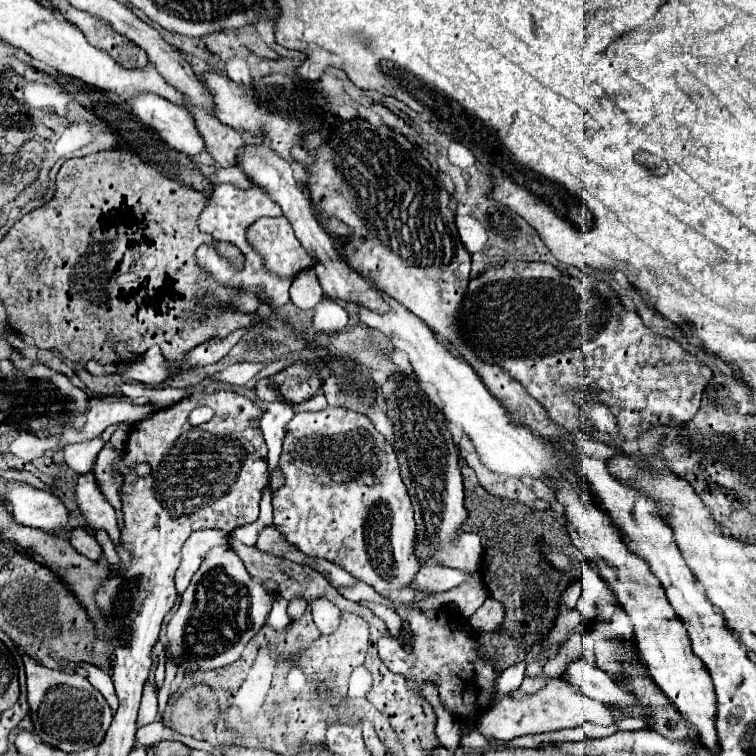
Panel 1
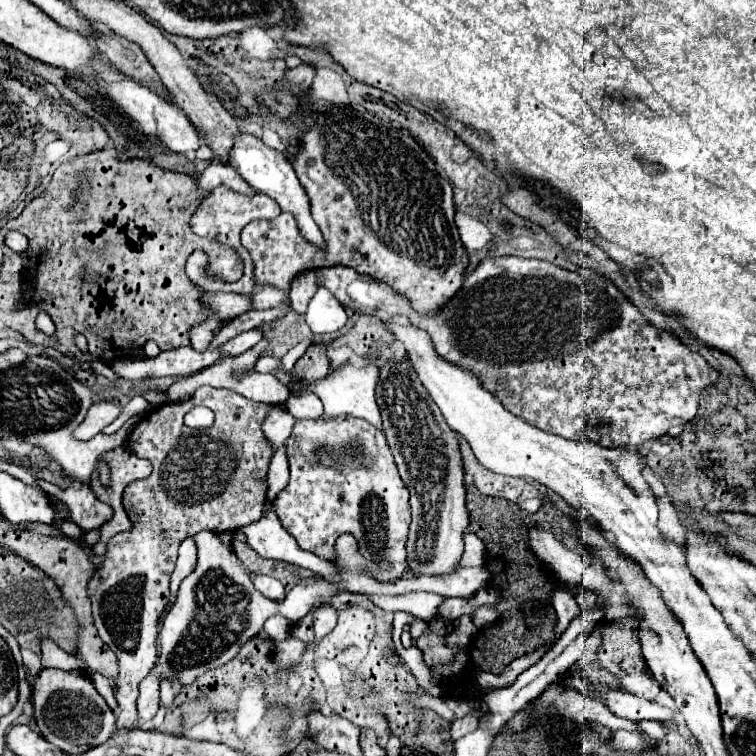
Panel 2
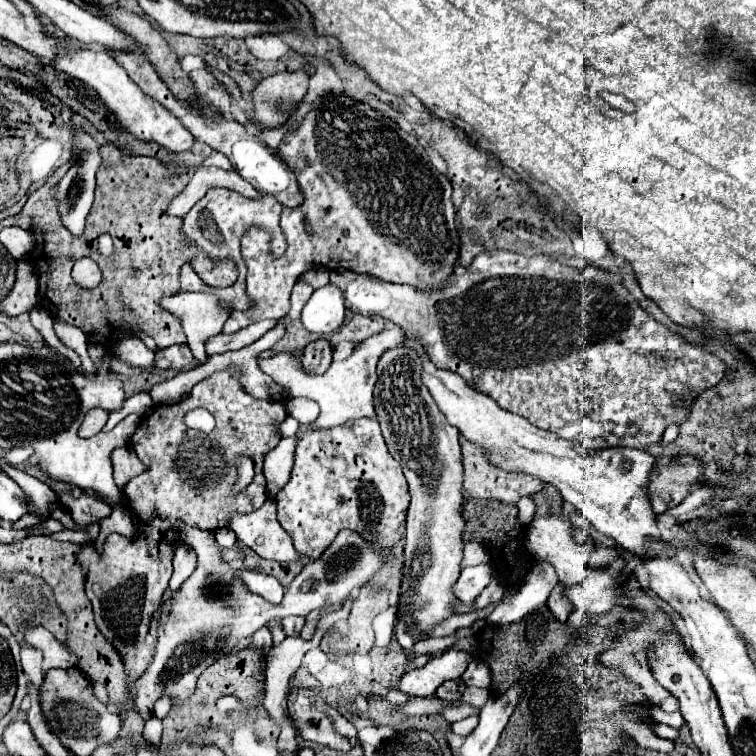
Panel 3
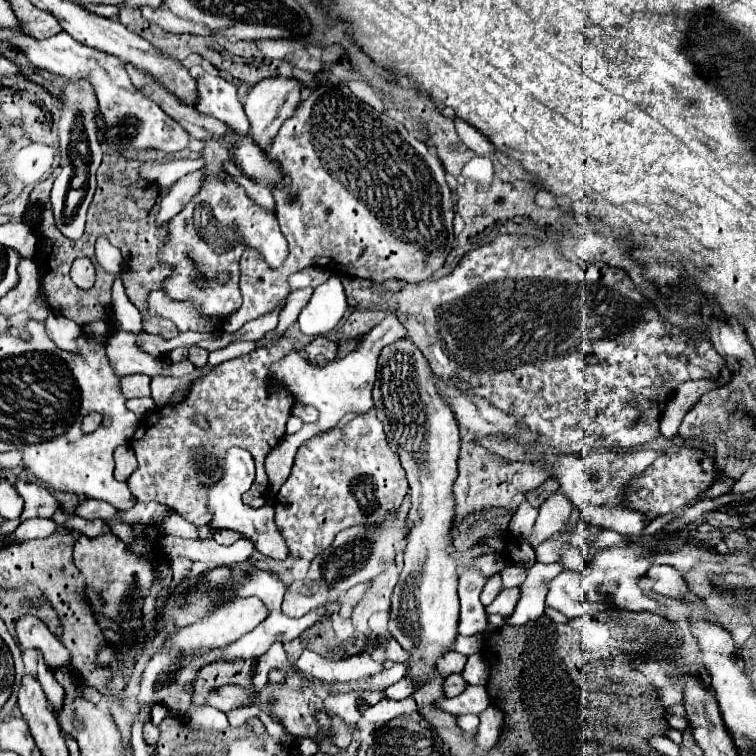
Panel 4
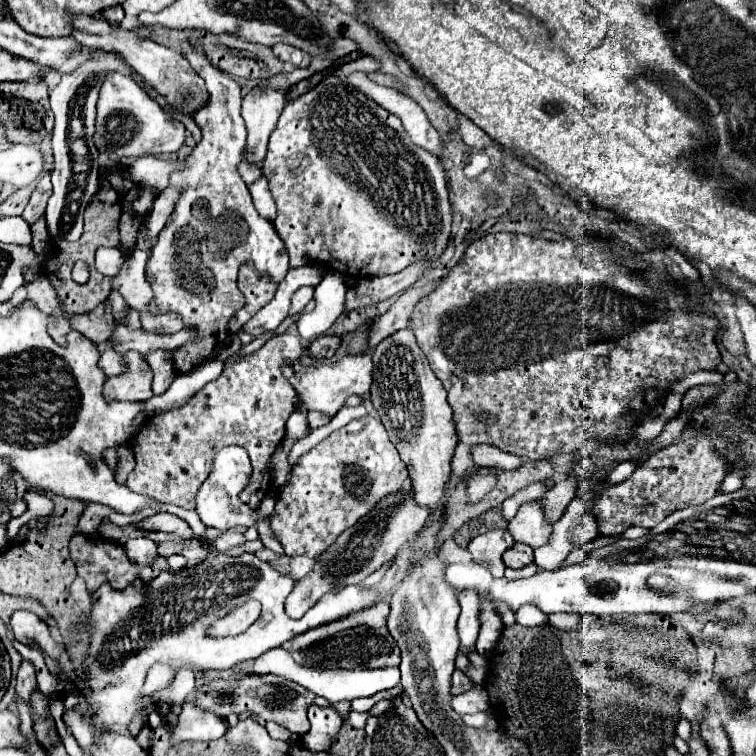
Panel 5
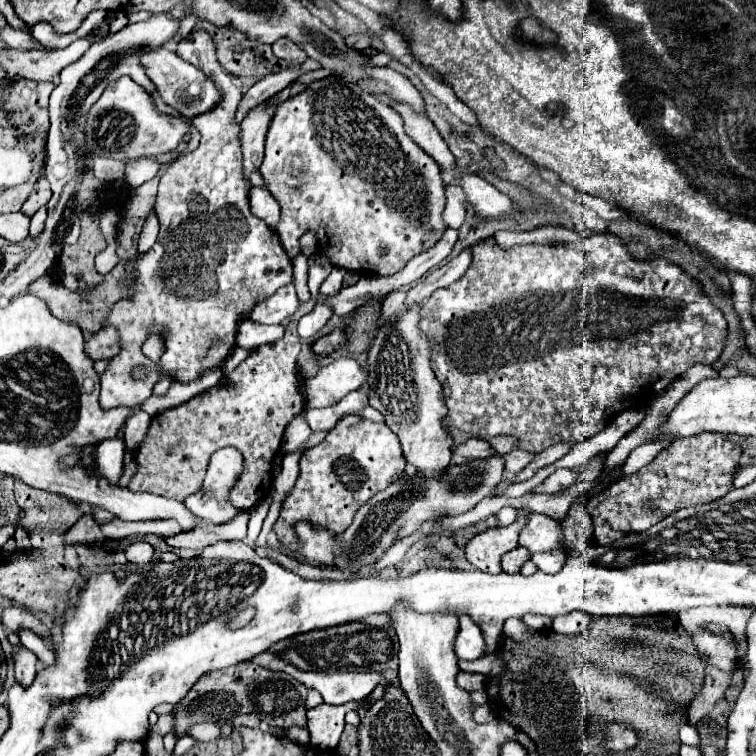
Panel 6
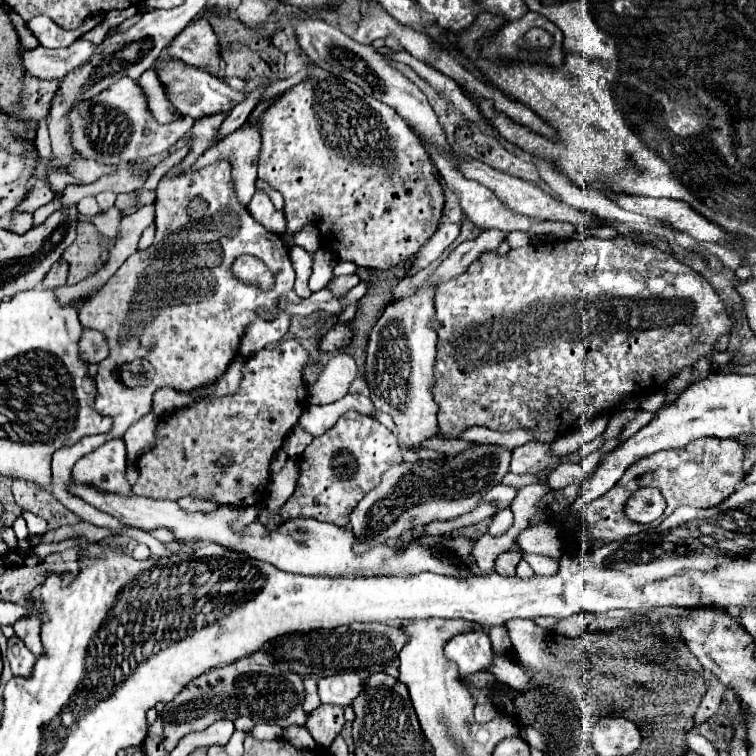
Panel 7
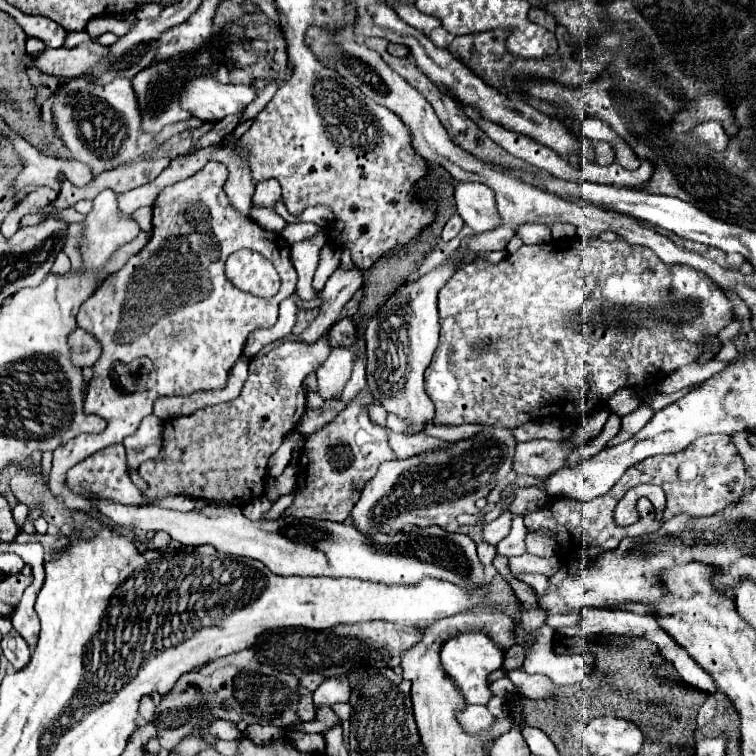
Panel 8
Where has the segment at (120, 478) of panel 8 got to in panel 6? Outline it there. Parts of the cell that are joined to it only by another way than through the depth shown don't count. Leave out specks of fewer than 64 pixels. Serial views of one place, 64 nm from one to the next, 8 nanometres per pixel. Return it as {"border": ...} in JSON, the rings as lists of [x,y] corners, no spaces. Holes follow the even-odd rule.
{"border":[[[112,438],[104,440],[98,444],[98,450],[94,452],[94,462],[92,470],[106,478],[112,486],[118,486],[118,480],[122,476],[124,468],[124,440],[122,438]],[[234,448],[218,450],[210,460],[202,490],[188,496],[184,500],[184,506],[212,524],[224,524],[234,518],[240,510],[228,502],[228,490],[232,482],[236,482],[240,466],[240,452],[236,452]]]}

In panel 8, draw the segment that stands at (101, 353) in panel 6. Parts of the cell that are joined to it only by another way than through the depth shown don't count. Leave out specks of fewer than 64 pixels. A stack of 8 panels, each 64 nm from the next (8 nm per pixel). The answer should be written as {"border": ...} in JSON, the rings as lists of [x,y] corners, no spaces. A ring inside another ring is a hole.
{"border":[[[76,328],[76,332],[72,332],[68,336],[68,344],[70,344],[70,362],[78,368],[90,366],[94,364],[94,360],[98,360],[100,356],[100,346],[96,344],[96,340],[92,336],[88,336],[88,332]]]}

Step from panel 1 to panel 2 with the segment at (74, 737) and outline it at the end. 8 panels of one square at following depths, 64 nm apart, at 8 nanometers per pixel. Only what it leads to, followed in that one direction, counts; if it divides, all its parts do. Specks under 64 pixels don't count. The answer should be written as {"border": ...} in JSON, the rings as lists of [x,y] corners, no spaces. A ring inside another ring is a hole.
{"border":[[[40,670],[40,674],[30,676],[34,718],[40,726],[42,736],[58,750],[68,754],[84,754],[90,748],[106,742],[116,732],[116,714],[108,708],[104,698],[96,692],[90,676],[82,670]]]}

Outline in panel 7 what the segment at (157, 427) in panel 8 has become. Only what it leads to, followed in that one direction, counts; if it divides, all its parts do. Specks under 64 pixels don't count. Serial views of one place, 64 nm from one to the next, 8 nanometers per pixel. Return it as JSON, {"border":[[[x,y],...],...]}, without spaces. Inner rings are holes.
{"border":[[[150,412],[144,418],[140,418],[130,430],[128,434],[124,434],[124,444],[128,450],[128,460],[134,464],[144,452],[152,450],[152,446],[156,444],[156,426],[158,426],[158,418]]]}

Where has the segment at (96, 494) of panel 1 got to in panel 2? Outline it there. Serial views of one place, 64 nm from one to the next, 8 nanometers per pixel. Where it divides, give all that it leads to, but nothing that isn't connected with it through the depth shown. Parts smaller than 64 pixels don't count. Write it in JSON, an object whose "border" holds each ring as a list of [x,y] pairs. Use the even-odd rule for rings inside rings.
{"border":[[[72,482],[70,488],[66,488],[58,496],[70,510],[72,522],[78,524],[82,530],[94,530],[100,528],[104,522],[112,518],[112,508],[104,502],[100,502],[90,486],[82,482]]]}

